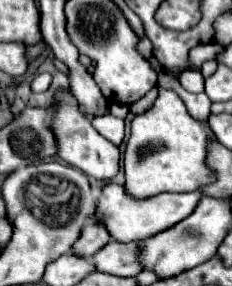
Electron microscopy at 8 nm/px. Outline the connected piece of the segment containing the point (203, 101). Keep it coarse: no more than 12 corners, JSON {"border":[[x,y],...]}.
{"border":[[182,90],[176,94],[184,100],[194,118],[208,120],[210,98]]}

